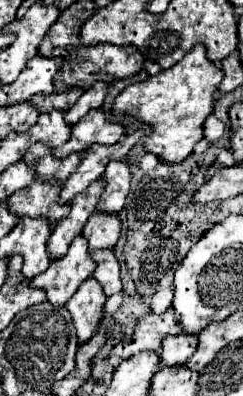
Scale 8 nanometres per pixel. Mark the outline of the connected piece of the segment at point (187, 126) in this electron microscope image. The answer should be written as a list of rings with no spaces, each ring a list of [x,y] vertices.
[[[195,45],[179,63],[171,69],[163,69],[145,81],[125,87],[113,105],[115,113],[127,113],[153,125],[153,135],[145,141],[145,151],[159,155],[167,163],[181,163],[193,153],[197,141],[203,139],[203,123],[213,113],[219,83],[223,81],[223,69],[207,59],[207,49]]]

